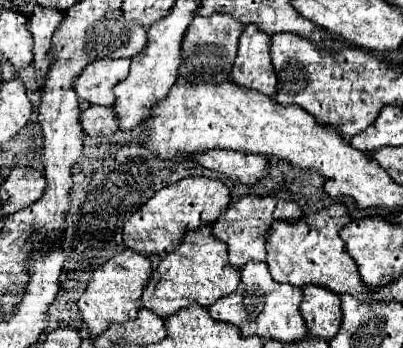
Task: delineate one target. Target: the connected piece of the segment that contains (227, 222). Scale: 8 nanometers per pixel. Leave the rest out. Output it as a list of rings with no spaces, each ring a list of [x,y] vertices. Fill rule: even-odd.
[[[242,195],[238,201],[230,203],[228,209],[212,223],[212,233],[224,241],[228,245],[228,253],[230,253],[230,263],[240,269],[242,265],[246,265],[248,261],[256,259],[256,261],[264,261],[266,259],[266,249],[264,249],[264,241],[266,241],[266,229],[278,221],[278,219],[286,219],[286,221],[296,221],[302,217],[302,209],[298,207],[298,203],[294,201],[284,201],[284,199],[274,199],[274,197],[254,197],[254,195]]]

